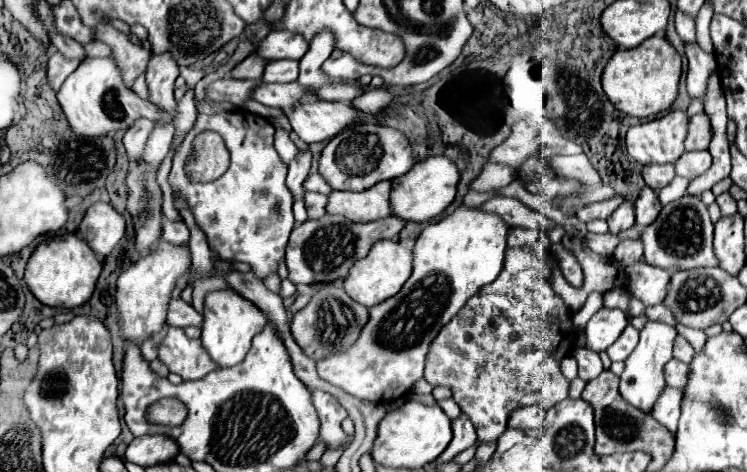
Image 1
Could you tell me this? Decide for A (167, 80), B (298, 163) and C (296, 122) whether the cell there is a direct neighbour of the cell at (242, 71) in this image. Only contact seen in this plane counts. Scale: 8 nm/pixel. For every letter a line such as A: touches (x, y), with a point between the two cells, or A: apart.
A: apart
B: apart
C: apart

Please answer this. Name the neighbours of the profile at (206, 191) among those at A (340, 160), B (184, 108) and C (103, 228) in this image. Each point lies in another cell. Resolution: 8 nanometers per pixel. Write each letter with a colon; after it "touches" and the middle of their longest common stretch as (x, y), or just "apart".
A: apart
B: touches (187, 132)
C: apart

